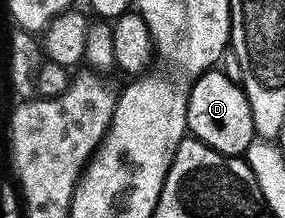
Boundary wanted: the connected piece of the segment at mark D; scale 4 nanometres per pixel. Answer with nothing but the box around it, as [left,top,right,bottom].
[188,70,255,157]

